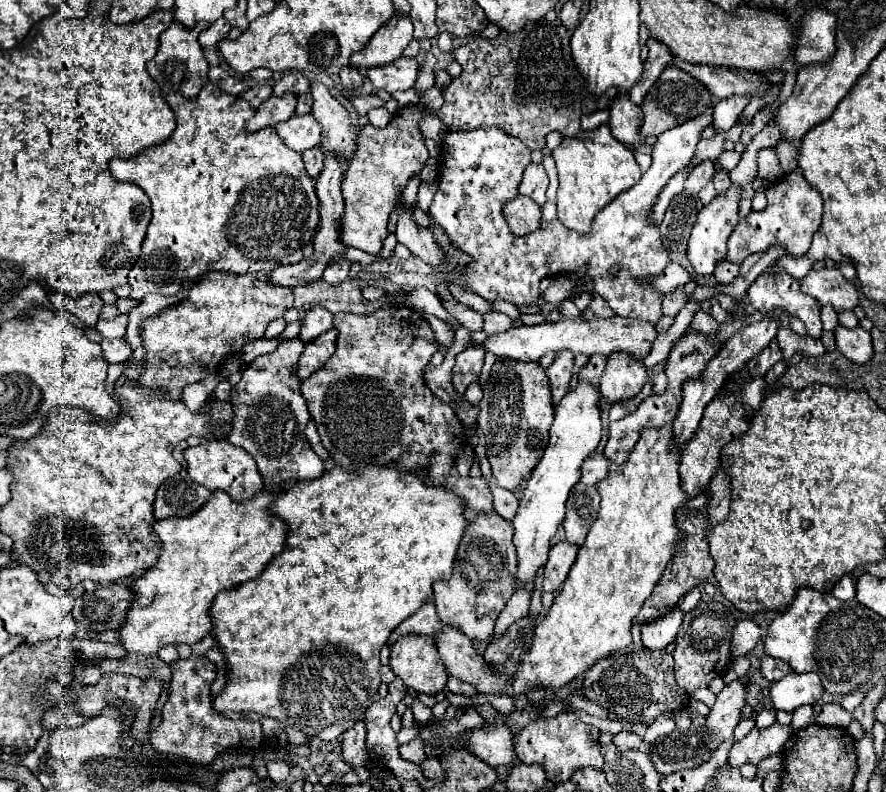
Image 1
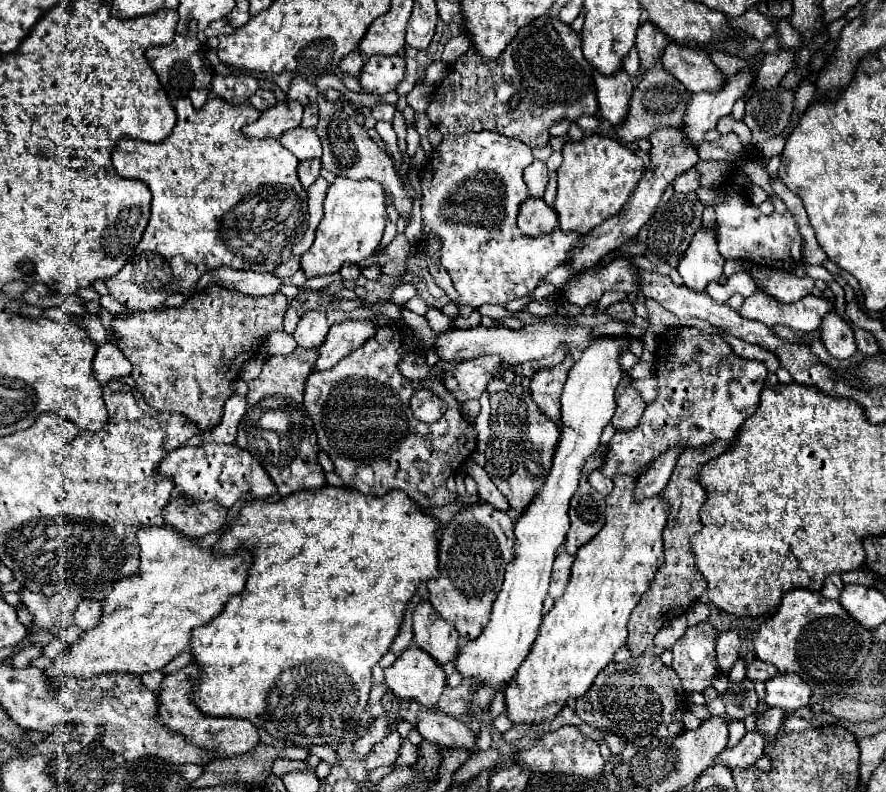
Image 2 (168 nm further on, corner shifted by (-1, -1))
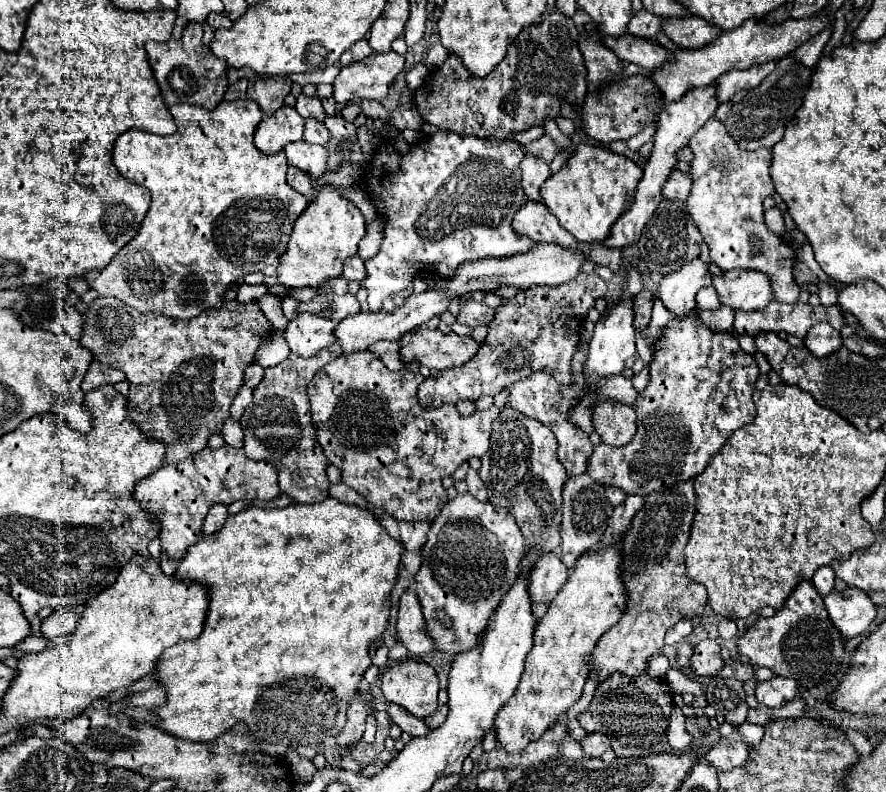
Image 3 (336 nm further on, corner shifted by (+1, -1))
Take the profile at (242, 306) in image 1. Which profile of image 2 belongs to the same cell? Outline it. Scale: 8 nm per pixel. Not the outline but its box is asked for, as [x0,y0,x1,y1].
[112,285,288,429]

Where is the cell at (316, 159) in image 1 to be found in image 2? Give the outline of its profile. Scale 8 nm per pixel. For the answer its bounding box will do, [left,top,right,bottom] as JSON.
[298,159,320,189]

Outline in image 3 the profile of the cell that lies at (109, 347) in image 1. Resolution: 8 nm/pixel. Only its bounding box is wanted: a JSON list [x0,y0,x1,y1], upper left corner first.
[82,361,124,393]

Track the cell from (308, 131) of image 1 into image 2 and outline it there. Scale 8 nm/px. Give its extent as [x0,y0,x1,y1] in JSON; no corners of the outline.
[280,127,322,161]

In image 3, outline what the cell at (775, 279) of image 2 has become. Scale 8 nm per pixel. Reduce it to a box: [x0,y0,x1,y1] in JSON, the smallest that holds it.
[712,269,774,311]

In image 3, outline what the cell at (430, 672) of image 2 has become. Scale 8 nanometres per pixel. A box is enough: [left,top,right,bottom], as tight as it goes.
[382,661,438,719]

